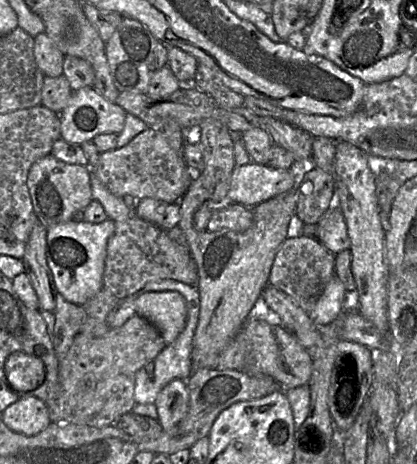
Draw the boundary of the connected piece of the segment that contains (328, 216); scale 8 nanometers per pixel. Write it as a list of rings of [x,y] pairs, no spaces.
[[[332,206],[318,223],[318,240],[333,254],[350,249],[346,219],[339,206]]]

